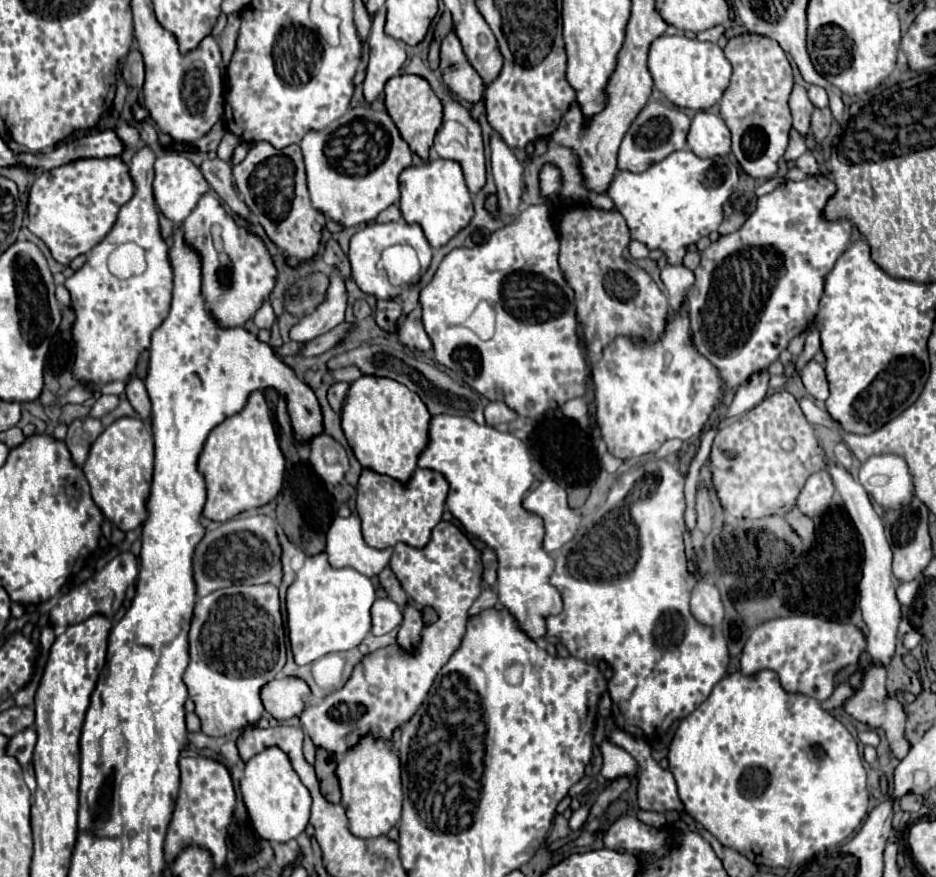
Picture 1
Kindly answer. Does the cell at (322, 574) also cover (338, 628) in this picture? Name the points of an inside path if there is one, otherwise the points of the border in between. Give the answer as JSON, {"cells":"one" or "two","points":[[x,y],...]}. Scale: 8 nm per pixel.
{"cells":"one","points":[[311,582],[317,594]]}

